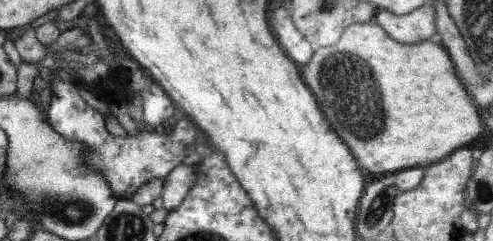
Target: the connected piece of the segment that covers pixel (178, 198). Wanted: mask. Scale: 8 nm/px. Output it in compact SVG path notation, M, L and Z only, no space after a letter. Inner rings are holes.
M184 163L177 165L164 179L163 207L168 211L176 209L195 184L197 176L196 166L189 166Z

